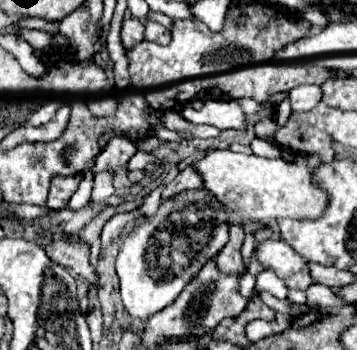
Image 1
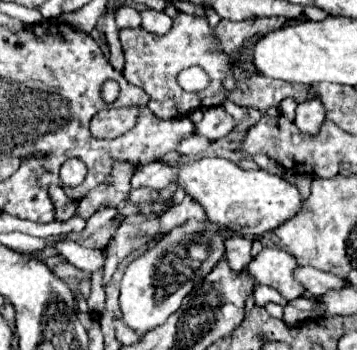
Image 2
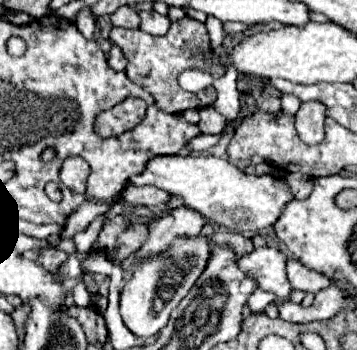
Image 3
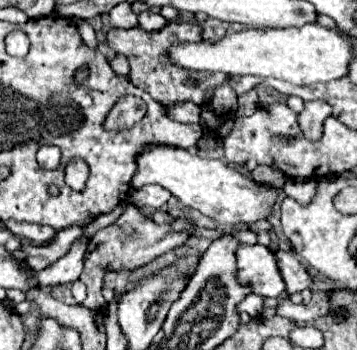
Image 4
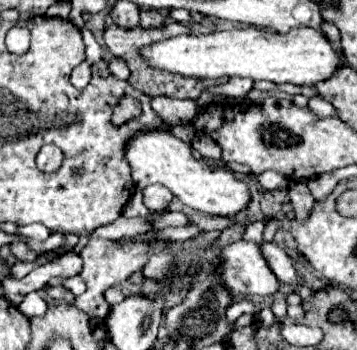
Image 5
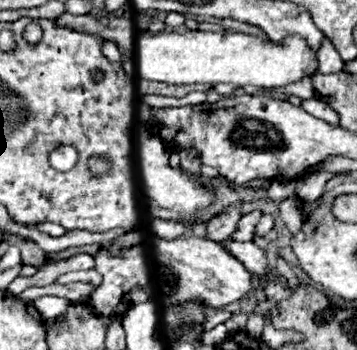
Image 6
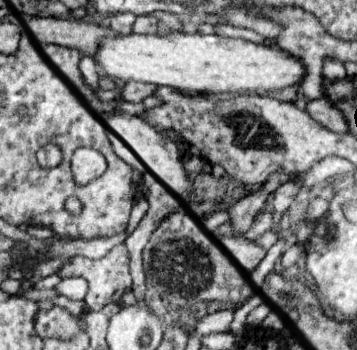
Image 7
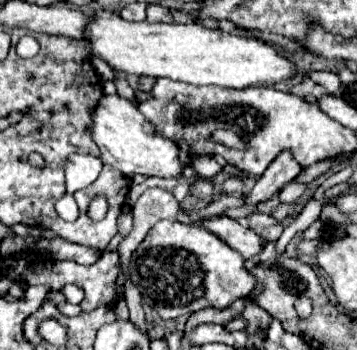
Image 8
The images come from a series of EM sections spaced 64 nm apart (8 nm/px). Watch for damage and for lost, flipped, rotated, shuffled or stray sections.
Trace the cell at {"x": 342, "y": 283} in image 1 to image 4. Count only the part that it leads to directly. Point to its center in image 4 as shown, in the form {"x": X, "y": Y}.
{"x": 297, "y": 278}

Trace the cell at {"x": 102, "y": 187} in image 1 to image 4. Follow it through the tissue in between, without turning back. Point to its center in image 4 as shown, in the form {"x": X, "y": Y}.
{"x": 66, "y": 271}

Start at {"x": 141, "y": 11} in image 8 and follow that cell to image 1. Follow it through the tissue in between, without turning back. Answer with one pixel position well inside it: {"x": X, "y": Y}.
{"x": 133, "y": 31}

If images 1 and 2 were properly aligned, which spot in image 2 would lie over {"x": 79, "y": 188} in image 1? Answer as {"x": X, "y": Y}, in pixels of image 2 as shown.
{"x": 83, "y": 207}

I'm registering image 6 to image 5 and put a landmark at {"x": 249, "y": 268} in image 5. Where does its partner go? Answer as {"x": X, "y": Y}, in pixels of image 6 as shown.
{"x": 234, "y": 271}

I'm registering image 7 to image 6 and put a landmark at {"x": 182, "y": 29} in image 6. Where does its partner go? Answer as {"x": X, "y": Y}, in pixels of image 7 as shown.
{"x": 186, "y": 33}

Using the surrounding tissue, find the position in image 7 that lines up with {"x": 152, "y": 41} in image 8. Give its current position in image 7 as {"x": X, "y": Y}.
{"x": 141, "y": 50}

